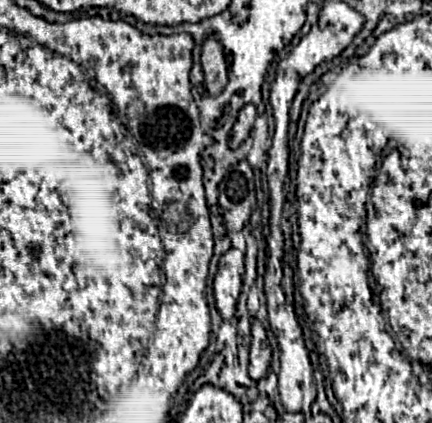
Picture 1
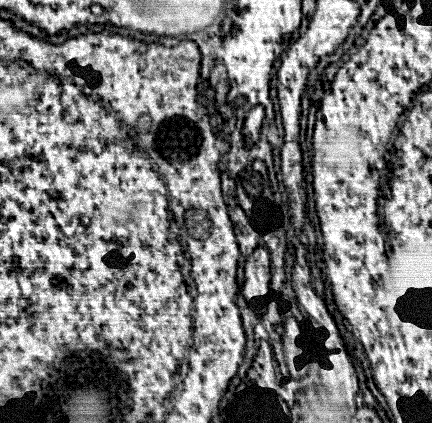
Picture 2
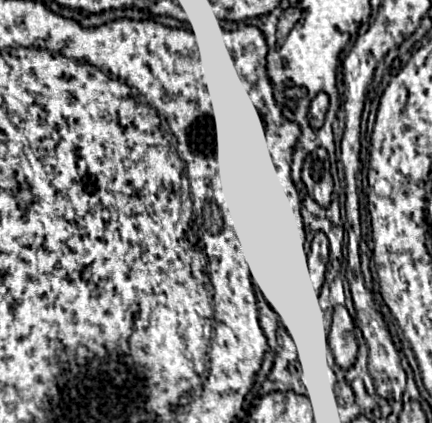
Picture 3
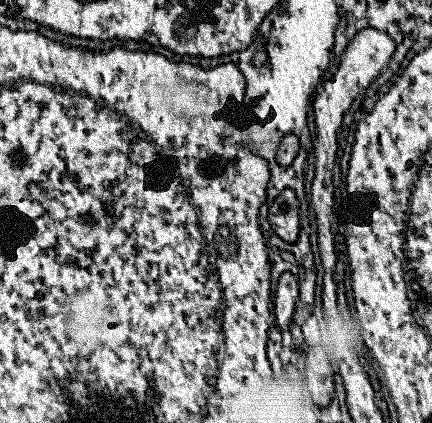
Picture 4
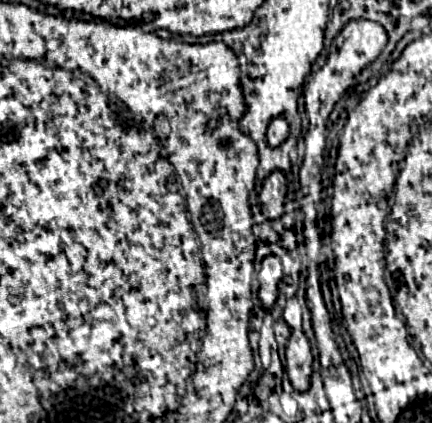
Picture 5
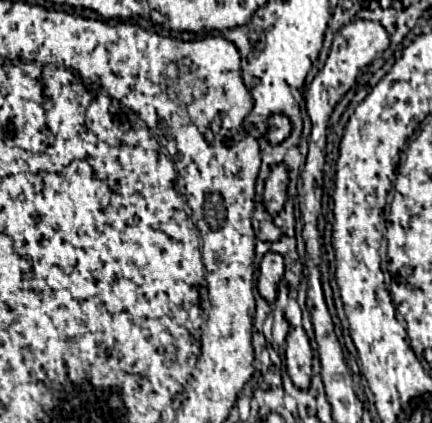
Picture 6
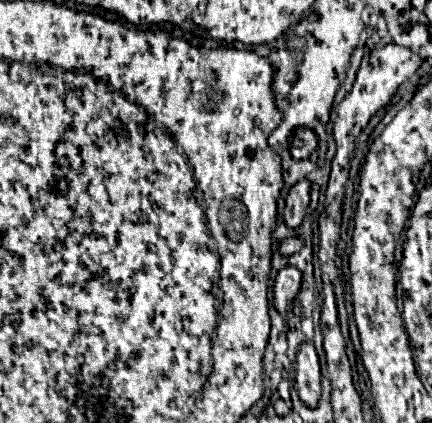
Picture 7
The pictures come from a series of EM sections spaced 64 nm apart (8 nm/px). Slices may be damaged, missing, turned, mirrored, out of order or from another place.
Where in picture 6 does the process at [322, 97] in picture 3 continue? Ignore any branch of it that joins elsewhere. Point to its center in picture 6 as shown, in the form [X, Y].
[280, 126]

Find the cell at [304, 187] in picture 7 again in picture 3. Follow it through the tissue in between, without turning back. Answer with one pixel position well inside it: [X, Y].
[317, 179]

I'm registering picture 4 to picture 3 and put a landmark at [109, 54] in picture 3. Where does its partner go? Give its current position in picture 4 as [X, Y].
[108, 90]

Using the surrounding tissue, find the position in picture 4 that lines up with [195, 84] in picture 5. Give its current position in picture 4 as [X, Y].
[205, 101]

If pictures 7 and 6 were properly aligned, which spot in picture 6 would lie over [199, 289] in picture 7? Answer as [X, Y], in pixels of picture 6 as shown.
[184, 276]

